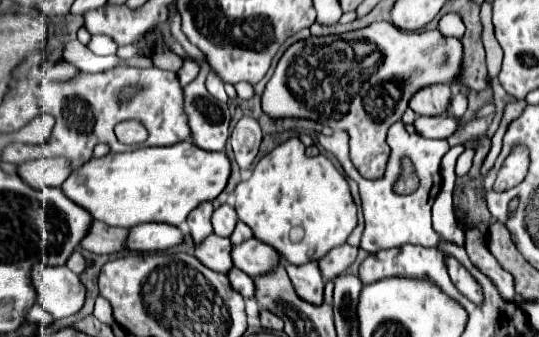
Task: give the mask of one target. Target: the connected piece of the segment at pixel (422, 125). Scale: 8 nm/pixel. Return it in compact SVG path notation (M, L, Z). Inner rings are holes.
M437 115L437 117L417 117L415 131L427 139L447 139L457 129L457 121L451 115Z

